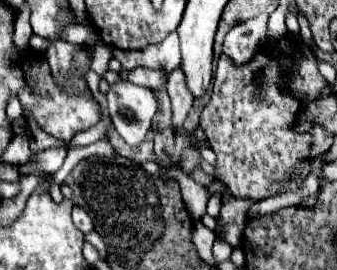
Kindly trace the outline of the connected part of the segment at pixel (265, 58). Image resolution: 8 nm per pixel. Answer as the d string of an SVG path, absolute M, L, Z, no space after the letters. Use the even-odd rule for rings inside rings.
M280 41L284 41L284 45L280 45ZM280 41L274 51L256 51L252 61L244 67L236 67L226 55L222 55L214 73L210 103L204 107L200 117L200 127L218 157L216 167L220 179L234 197L260 201L280 191L296 191L302 187L300 181L292 179L292 171L296 163L308 157L310 135L294 131L300 113L300 99L286 89L278 89L278 83L284 81L280 55L290 53L290 41Z

